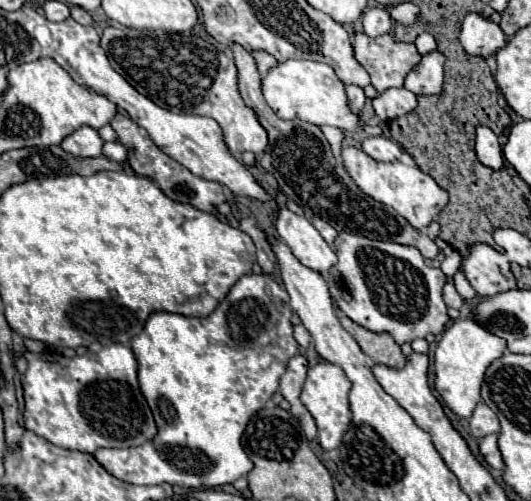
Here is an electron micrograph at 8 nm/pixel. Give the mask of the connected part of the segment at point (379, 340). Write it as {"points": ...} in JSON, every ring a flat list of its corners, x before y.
{"points":[[341,315,339,317,343,329,359,343,361,351,373,361,373,363,381,363,393,369,401,369,405,367,407,359,401,353,401,347,397,343,393,343,393,339,389,335,377,335,373,331,365,331,361,325,353,323,349,317]]}

